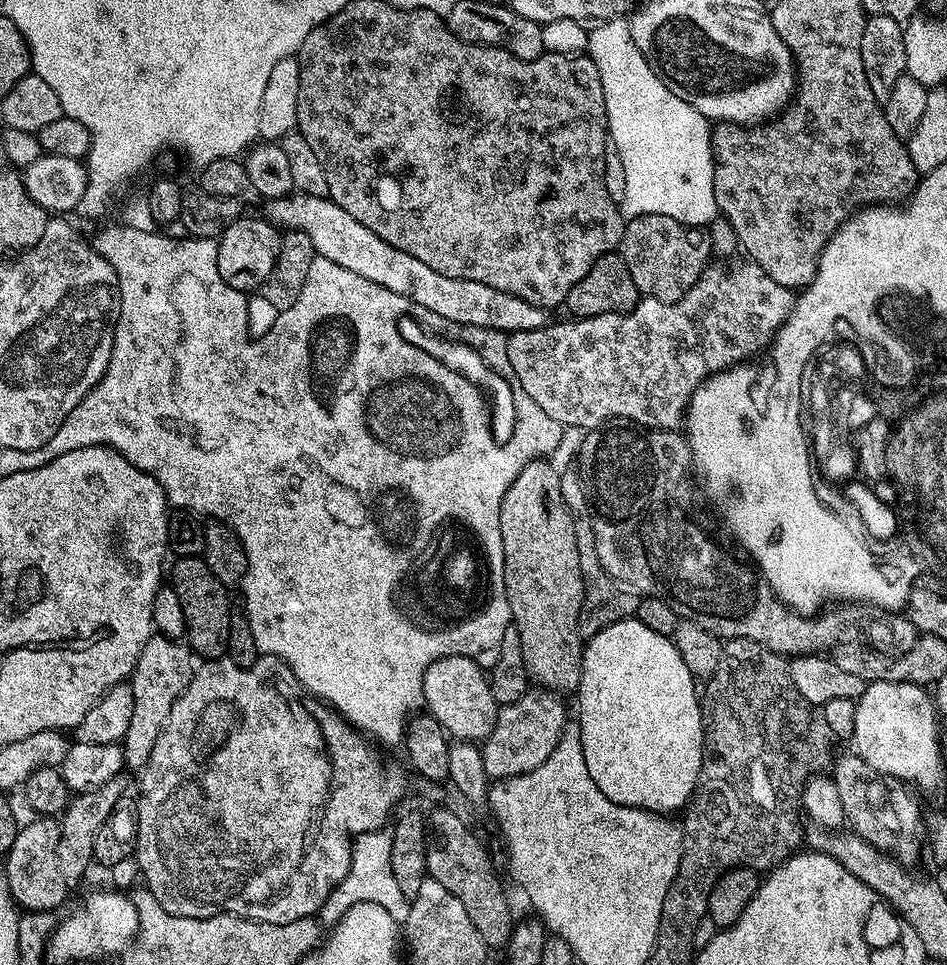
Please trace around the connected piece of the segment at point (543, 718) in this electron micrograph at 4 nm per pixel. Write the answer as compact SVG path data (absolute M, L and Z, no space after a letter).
M530 690L518 702L501 705L497 709L496 724L481 745L483 768L489 779L502 781L511 776L521 776L530 770L538 770L546 758L558 746L564 733L564 704L559 695L547 690Z

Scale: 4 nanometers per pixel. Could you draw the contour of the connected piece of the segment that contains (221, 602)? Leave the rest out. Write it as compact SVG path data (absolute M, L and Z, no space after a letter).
M184 554L172 568L172 587L182 602L182 614L186 618L186 640L193 653L210 660L219 660L227 653L230 638L230 610L233 601L228 601L229 589L210 570L208 563L196 554Z

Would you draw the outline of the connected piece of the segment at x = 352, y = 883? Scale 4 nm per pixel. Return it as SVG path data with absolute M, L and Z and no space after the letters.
M388 830L377 832L364 832L357 835L352 842L352 861L350 862L349 873L346 874L334 891L326 898L326 902L320 907L318 920L321 925L331 926L337 924L350 910L350 906L370 902L377 904L390 914L398 922L403 922L408 916L409 897L398 890L398 882L390 870L390 846L392 845L392 834Z

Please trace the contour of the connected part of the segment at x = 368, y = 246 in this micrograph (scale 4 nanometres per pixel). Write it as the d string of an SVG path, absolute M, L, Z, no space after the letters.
M289 194L277 200L269 200L263 206L263 215L273 224L284 230L306 234L306 238L314 242L317 256L330 258L330 262L338 262L338 266L346 266L346 270L362 274L362 278L394 294L405 296L417 309L425 308L455 326L493 328L511 334L538 330L549 323L549 313L545 309L535 308L530 302L522 302L522 298L514 298L514 294L494 290L494 286L482 286L482 282L446 278L446 274L430 270L430 266L426 266L426 262L418 262L414 254L406 254L406 250L398 250L390 246L390 242L382 242L374 230L366 230L358 218L346 214L342 206L327 196Z

